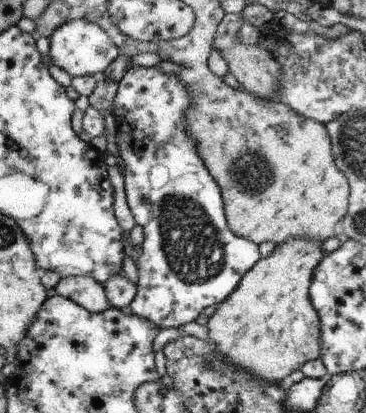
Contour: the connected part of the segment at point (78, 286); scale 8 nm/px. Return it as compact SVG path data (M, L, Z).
M85 276L60 278L53 293L70 298L91 313L101 313L111 307L104 286L96 279Z

